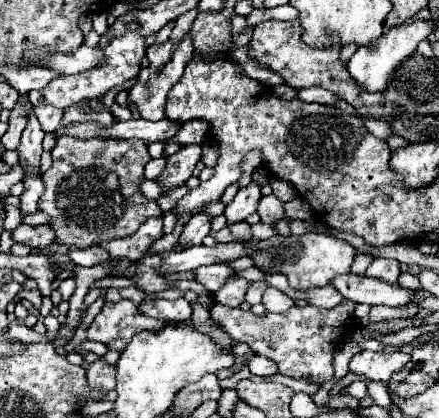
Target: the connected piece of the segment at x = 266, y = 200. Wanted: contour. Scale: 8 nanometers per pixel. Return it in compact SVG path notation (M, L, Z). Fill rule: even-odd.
M269 194L269 196L263 196L259 200L259 206L257 206L257 214L261 216L261 222L267 222L267 224L273 224L273 222L279 222L281 218L285 218L285 210L283 210L283 202Z

